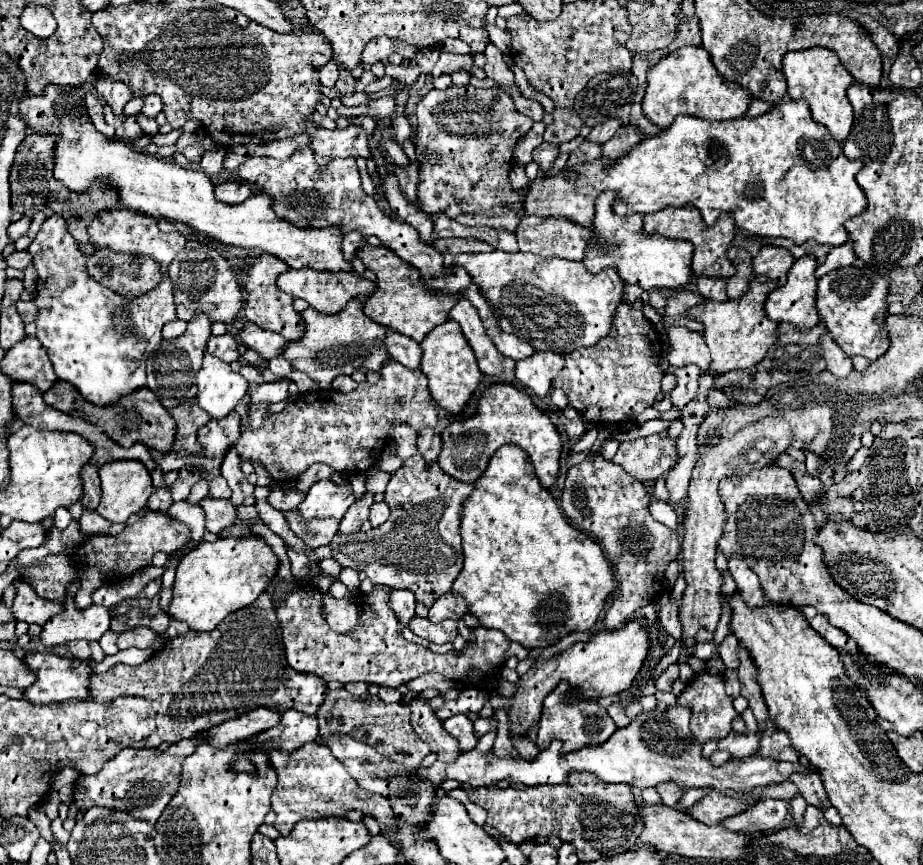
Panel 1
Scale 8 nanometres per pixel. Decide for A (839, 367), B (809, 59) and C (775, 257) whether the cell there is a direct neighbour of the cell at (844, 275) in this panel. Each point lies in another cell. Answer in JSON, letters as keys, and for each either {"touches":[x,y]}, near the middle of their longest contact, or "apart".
{"A":{"touches":[839,345]},"B":"apart","C":"apart"}

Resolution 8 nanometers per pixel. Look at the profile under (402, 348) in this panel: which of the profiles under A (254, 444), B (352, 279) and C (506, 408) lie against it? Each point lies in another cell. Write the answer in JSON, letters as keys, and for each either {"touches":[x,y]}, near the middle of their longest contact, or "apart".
{"A":{"touches":[405,366]},"B":"apart","C":"apart"}

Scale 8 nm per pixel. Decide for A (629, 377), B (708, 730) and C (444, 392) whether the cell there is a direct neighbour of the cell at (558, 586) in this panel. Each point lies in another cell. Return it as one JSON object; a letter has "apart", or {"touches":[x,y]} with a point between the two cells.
{"A":"apart","B":"apart","C":"apart"}

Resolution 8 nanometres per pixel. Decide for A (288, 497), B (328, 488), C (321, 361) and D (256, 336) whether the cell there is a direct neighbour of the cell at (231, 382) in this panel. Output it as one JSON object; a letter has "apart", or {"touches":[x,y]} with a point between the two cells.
{"A":"apart","B":"apart","C":"apart","D":"apart"}

